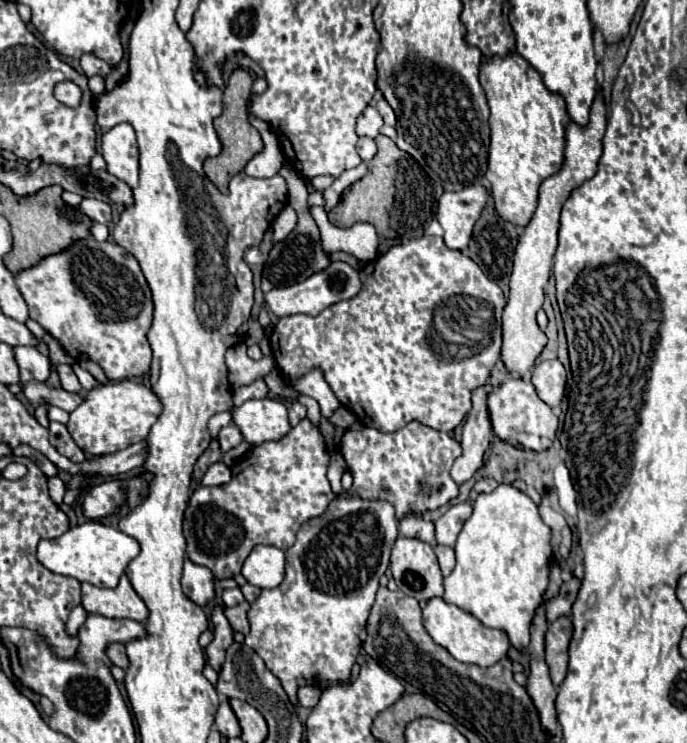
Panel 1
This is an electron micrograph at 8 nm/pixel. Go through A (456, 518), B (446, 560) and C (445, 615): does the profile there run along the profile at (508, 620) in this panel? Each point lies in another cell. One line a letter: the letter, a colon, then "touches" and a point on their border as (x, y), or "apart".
A: touches (464, 522)
B: touches (455, 563)
C: touches (479, 620)

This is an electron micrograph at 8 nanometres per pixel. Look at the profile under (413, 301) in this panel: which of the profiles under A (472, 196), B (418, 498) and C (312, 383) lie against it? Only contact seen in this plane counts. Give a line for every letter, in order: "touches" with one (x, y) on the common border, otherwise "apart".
A: touches (453, 248)
B: touches (406, 424)
C: touches (324, 380)

